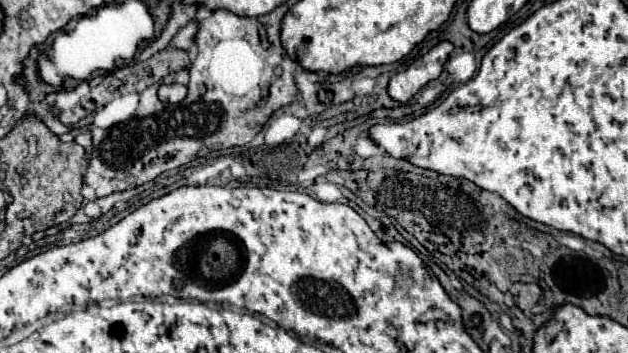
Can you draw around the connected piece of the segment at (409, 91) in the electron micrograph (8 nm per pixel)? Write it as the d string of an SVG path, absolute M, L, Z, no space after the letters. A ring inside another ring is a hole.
M441 41L439 45L435 45L429 53L419 57L405 71L391 77L389 95L399 103L407 103L423 85L435 81L441 75L443 65L449 59L451 51L453 45L449 41Z

